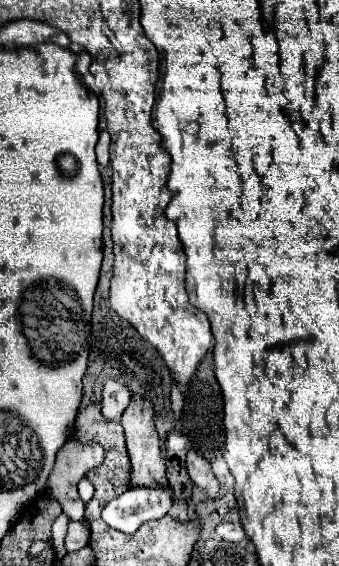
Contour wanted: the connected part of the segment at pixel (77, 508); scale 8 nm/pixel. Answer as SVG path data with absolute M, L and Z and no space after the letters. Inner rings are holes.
M73 438L59 450L55 468L47 480L47 492L55 498L69 520L83 520L85 504L79 498L77 484L91 468L97 468L103 462L103 448L99 444L79 446Z

